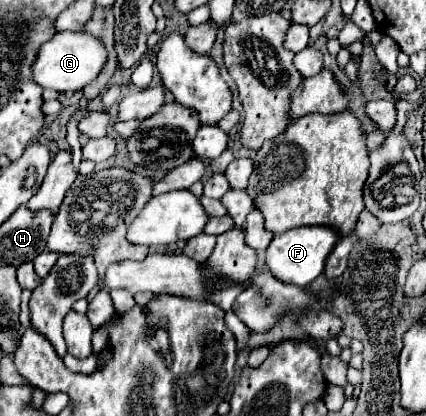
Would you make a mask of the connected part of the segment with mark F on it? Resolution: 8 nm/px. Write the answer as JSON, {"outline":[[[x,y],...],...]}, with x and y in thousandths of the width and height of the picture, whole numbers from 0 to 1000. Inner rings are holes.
{"outline":[[[704,546],[695,555],[648,565],[624,599],[624,647],[667,680],[723,690],[761,651],[765,618],[775,613],[793,575],[798,570],[789,565],[789,555],[779,555],[779,546]]]}

